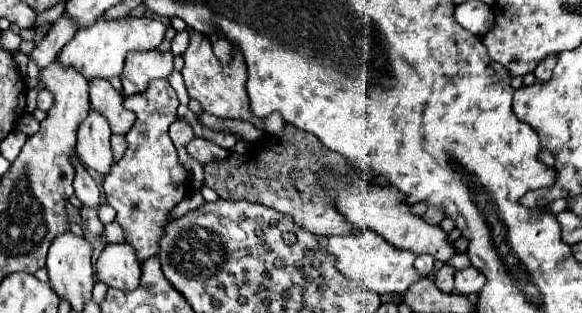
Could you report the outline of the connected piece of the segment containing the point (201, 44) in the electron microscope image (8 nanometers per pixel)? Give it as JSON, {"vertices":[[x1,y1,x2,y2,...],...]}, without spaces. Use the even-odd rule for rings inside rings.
{"vertices":[[188,29,188,33,190,33,190,45,182,55,184,57,182,75,184,75,184,85,186,85,186,91,188,91,190,99,196,99,202,105,202,109,210,115,222,113,222,115,216,115,216,117,250,121,254,127,258,127,264,133,282,133,284,119,282,119,280,113,270,113,266,119,260,119,250,111,250,105,248,105,250,99,248,99,248,93,246,93,246,65,242,61,242,55,234,53,232,63,222,65,216,59,216,55,212,51,212,45,210,45,210,39,206,35,202,35,194,29]]}

